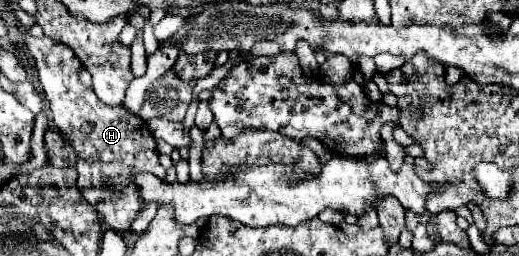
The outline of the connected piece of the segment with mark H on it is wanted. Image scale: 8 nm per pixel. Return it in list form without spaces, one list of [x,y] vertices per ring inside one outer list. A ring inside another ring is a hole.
[[[25,35],[23,43],[27,55],[35,59],[39,81],[51,105],[53,123],[77,155],[79,181],[87,183],[79,185],[83,189],[83,197],[99,209],[99,213],[103,215],[109,227],[121,231],[129,229],[129,223],[133,221],[137,207],[129,203],[129,197],[123,199],[123,183],[117,177],[127,173],[129,167],[143,173],[153,173],[157,177],[165,177],[165,167],[161,167],[157,159],[157,145],[151,131],[147,129],[147,123],[143,123],[137,115],[129,113],[123,107],[103,105],[91,87],[79,83],[77,71],[81,63],[67,45],[57,43],[51,37],[31,37],[31,35]],[[79,109],[87,109],[87,117],[79,117]]]

